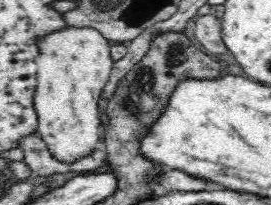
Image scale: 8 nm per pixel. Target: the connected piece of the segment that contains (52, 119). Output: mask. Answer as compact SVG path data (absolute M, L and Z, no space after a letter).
M67 26L63 30L49 32L45 38L37 40L39 56L35 58L35 70L37 70L37 92L35 92L35 110L39 116L39 134L47 142L49 152L53 158L57 158L63 164L71 164L79 158L89 156L93 150L103 148L101 136L103 136L103 122L105 114L99 110L97 102L101 100L101 92L105 84L109 82L111 70L115 60L111 58L111 42L103 38L101 32L95 28L77 28Z

